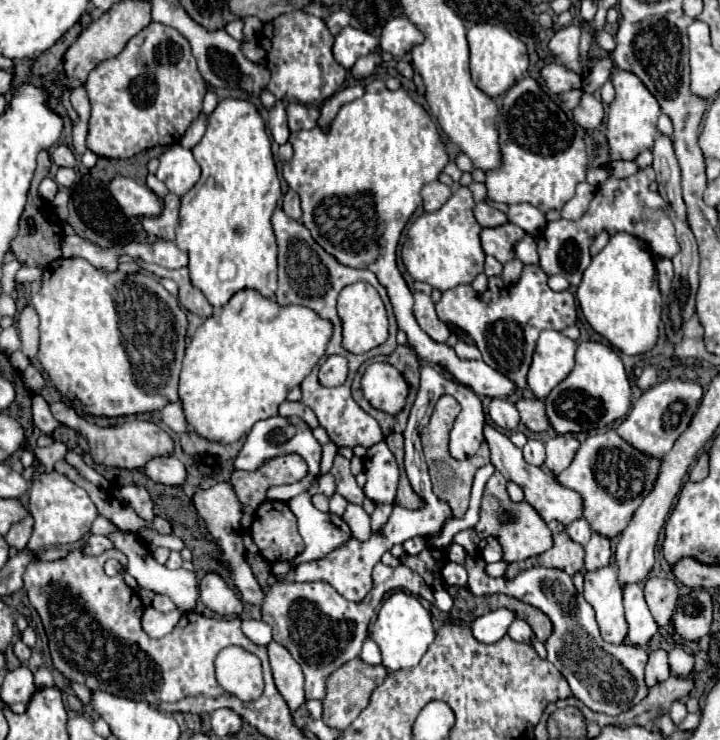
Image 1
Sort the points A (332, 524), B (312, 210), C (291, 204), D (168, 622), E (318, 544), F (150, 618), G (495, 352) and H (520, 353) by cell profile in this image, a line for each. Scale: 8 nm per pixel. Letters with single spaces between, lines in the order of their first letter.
A E
B
C
D F
G H

